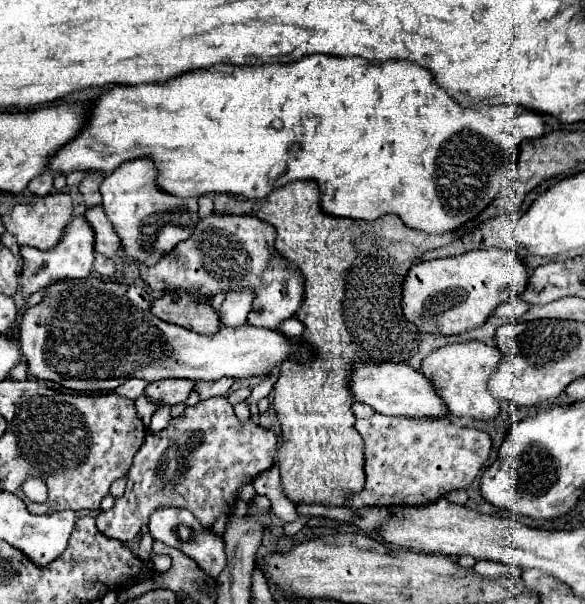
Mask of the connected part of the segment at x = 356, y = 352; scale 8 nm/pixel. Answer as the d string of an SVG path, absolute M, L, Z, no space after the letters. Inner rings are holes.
M292 182L284 188L274 190L266 200L238 200L232 196L214 194L214 210L216 214L252 214L278 230L276 250L288 260L294 268L298 268L304 276L304 302L296 312L296 318L304 324L304 334L300 340L312 344L310 348L318 348L318 360L310 360L310 364L298 364L296 360L286 360L282 364L278 382L274 384L274 410L282 428L282 446L278 452L278 466L282 474L282 488L286 496L294 502L320 502L324 506L342 506L350 492L362 490L364 484L364 444L360 434L354 428L354 412L352 404L356 402L350 396L350 388L346 388L346 380L350 380L350 360L376 362L406 362L420 370L422 360L440 346L454 342L454 336L440 334L422 334L414 324L406 320L400 308L402 284L408 268L416 264L416 260L428 250L436 250L448 246L458 238L458 234L432 236L420 230L408 228L398 216L386 214L376 222L350 220L350 218L334 218L320 210L318 204L320 192L314 182ZM378 268L394 268L394 272L378 272Z

